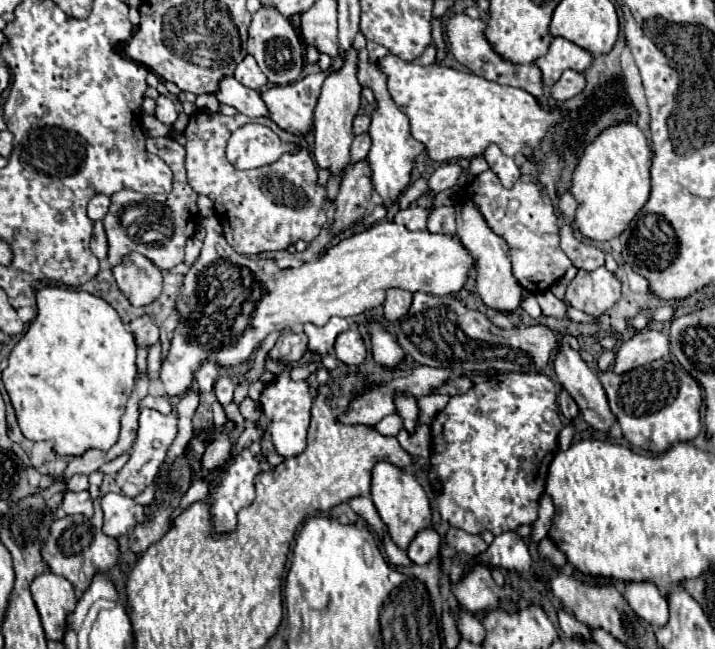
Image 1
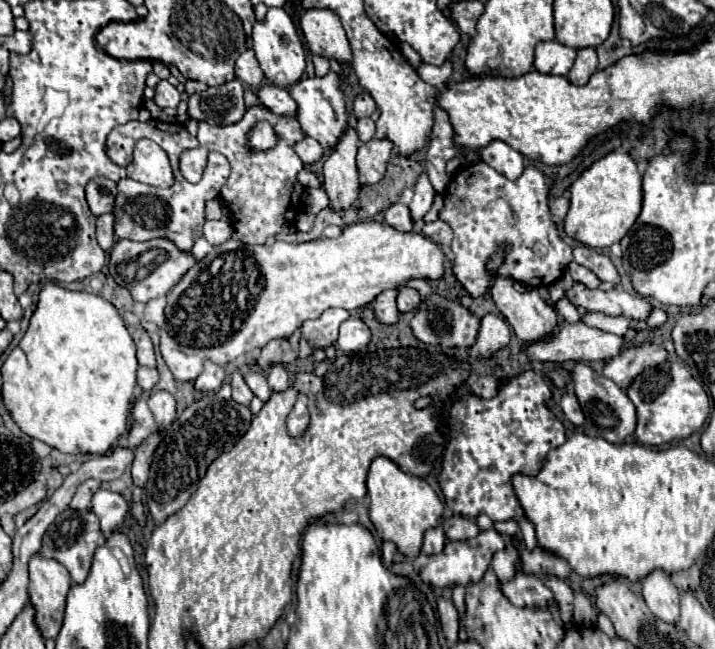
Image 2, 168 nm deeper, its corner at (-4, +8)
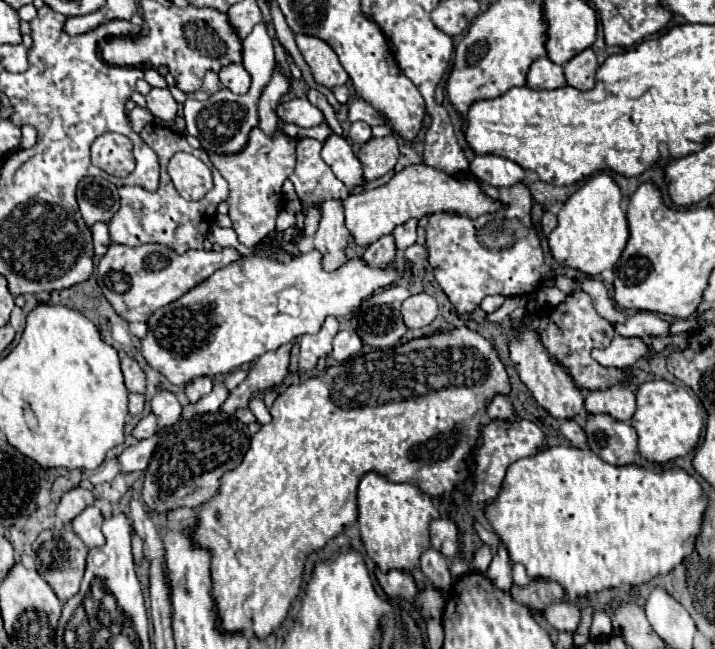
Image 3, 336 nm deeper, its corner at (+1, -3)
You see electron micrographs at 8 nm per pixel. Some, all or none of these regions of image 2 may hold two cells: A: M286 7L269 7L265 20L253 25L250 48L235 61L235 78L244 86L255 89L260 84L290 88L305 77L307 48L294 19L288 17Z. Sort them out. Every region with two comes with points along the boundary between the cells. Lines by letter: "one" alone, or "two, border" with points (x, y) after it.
A: two, border (250, 46), (259, 64), (266, 82)

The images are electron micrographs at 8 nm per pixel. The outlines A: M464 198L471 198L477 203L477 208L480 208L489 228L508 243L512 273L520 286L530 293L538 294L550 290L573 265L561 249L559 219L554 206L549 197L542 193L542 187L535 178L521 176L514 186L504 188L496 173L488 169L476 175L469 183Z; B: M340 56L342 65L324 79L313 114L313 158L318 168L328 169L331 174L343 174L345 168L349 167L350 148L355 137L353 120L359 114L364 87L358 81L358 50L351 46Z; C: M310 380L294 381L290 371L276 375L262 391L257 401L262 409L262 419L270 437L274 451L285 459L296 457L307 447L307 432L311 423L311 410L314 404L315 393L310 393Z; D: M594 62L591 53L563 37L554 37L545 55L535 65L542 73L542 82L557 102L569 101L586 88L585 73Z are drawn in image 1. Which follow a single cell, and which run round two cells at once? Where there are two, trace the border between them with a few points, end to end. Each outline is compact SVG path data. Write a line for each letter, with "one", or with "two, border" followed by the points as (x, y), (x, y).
A: one
B: one
C: one
D: two, border (584, 74), (573, 69), (567, 69), (548, 89)

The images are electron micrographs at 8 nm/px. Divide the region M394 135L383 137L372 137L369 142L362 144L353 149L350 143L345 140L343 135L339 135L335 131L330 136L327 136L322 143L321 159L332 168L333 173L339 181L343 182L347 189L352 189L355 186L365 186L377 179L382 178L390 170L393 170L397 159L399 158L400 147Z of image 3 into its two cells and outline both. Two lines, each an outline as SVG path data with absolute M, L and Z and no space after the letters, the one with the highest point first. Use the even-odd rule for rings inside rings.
M333 131L330 136L327 136L327 140L325 139L322 143L320 155L347 189L359 185L365 186L362 166L356 158L355 149L343 135Z
M394 135L372 137L369 142L357 147L356 158L362 166L365 185L377 181L393 170L400 153L397 142Z

